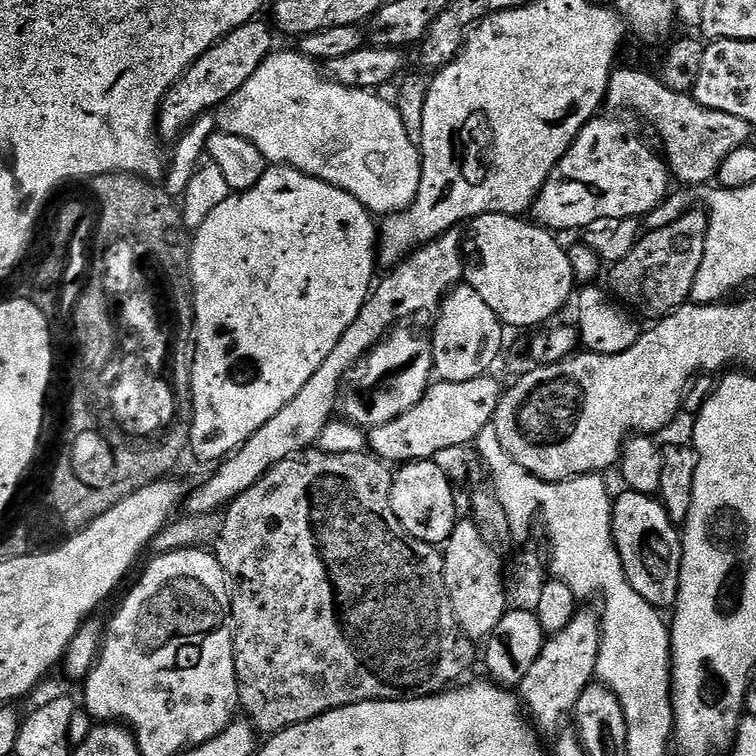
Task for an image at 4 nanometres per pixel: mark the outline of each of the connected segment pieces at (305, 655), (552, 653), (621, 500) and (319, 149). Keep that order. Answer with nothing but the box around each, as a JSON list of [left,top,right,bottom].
[[214,450,478,734],[518,611,600,734],[612,490,678,610],[218,50,422,214]]

